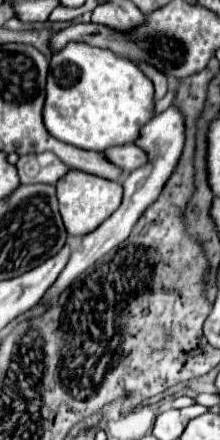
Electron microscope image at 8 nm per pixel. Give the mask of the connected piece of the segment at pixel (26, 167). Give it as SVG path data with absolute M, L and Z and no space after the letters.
M39 153L39 155L25 155L17 161L17 171L21 183L57 183L69 167L61 163L53 153Z

